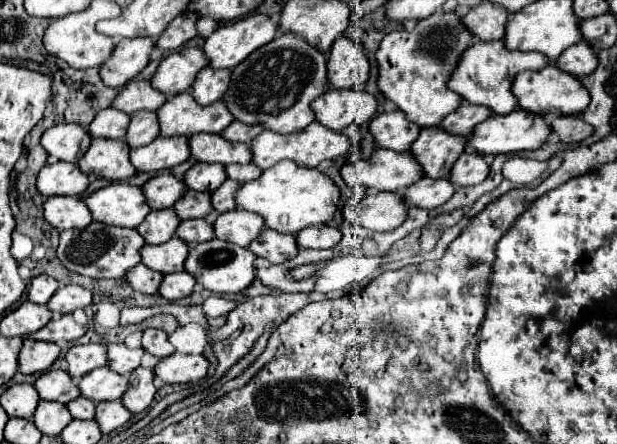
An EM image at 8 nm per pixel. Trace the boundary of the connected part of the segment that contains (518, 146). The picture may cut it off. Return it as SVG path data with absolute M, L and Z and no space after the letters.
M513 110L507 116L495 114L495 116L489 116L485 122L477 124L467 144L471 144L471 148L477 154L497 156L497 154L513 154L513 152L523 152L523 150L537 150L543 146L549 134L551 134L551 126L545 122L543 116L535 116L525 110Z

